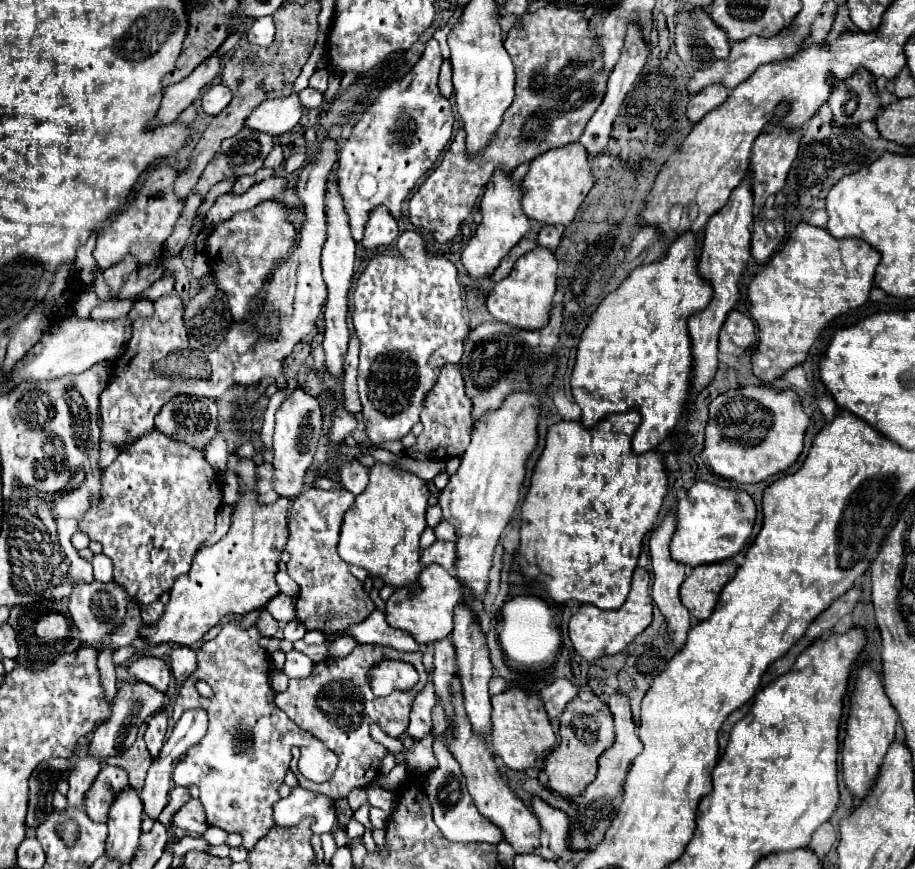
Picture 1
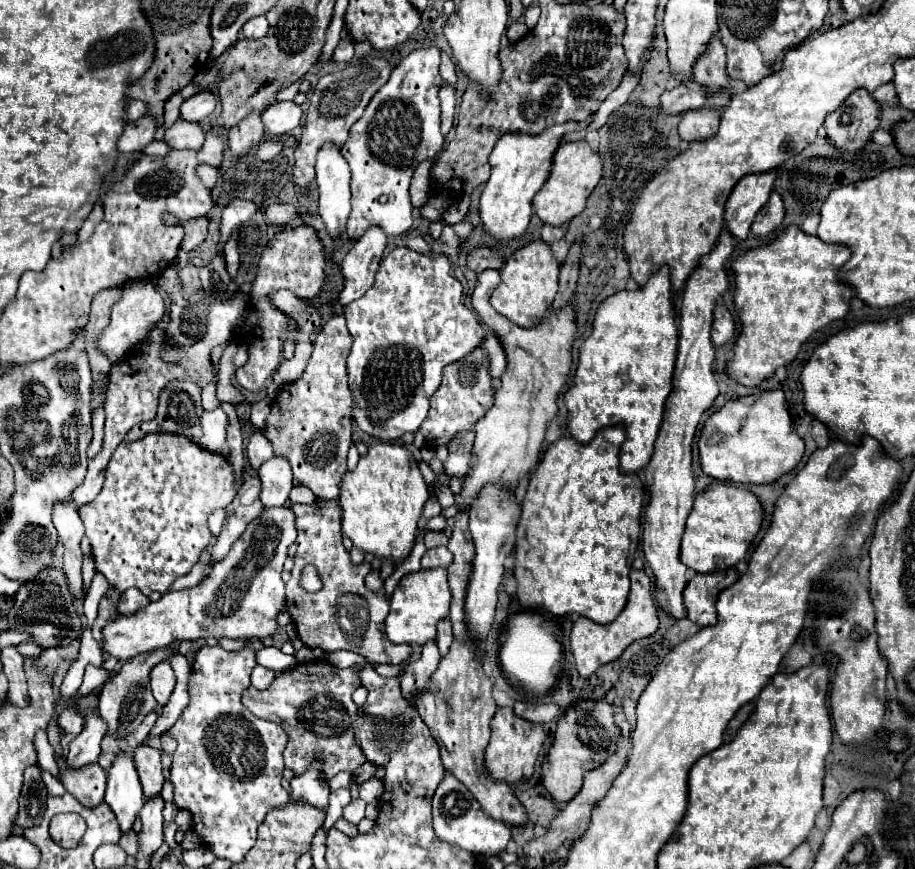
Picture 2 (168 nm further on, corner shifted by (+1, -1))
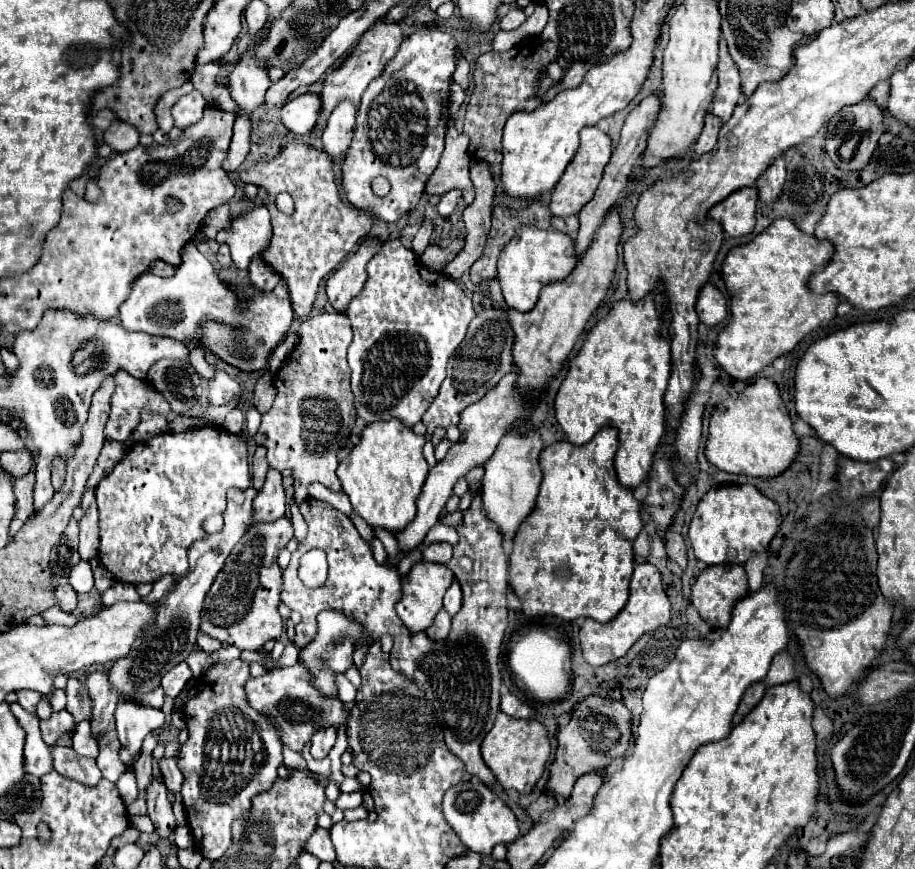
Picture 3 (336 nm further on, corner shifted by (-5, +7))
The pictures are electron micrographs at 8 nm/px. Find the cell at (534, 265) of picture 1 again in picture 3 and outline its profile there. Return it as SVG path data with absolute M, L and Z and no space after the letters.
M533 225L517 227L513 239L503 247L497 261L497 279L503 289L507 305L515 311L531 311L539 299L543 285L567 277L577 265L575 241L571 235L557 229L535 229Z

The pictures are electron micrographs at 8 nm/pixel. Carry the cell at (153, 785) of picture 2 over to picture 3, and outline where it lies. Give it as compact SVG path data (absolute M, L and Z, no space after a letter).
M155 779L149 783L147 789L147 815L151 817L155 831L161 841L171 837L171 831L175 829L175 817L171 811L171 801L167 799L165 783L163 779Z

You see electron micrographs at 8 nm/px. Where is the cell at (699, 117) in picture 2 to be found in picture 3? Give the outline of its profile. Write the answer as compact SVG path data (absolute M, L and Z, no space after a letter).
M707 113L707 117L705 117L705 127L703 127L699 139L695 141L693 151L695 151L697 155L709 153L709 151L715 147L715 143L717 143L719 129L721 129L721 121L719 121L713 113Z

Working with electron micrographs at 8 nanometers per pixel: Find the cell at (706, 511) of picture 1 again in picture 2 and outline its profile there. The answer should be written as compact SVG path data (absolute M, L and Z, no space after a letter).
M713 483L703 493L695 495L693 509L687 517L687 527L681 543L681 563L697 573L711 573L713 569L728 569L745 559L749 545L753 543L761 527L759 499L737 485Z

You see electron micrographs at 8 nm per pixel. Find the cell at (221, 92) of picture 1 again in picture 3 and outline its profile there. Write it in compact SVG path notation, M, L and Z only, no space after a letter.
M191 91L189 95L181 97L173 107L171 107L171 115L175 121L175 127L185 129L193 123L197 123L203 117L203 109L205 109L207 101L203 99L203 95L199 91Z

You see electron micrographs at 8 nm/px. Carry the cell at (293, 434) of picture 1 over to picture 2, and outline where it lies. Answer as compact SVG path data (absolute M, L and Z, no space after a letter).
M273 457L265 461L257 475L263 483L261 503L265 507L279 507L289 501L289 493L293 489L293 473L285 457Z

